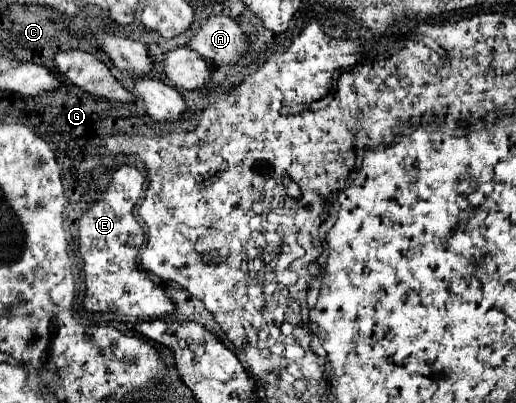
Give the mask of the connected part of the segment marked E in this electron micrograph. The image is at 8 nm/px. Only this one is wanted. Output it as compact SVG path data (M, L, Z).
M121 166L113 172L109 188L79 220L79 252L87 272L87 290L83 306L87 312L119 312L139 320L157 320L175 312L173 300L157 286L137 262L143 244L143 228L135 224L133 208L141 198L143 174L135 166Z

